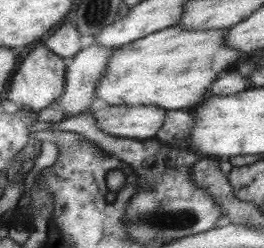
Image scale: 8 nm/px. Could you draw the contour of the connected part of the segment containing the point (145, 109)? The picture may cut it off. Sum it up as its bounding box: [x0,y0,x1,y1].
[96,101,168,140]

